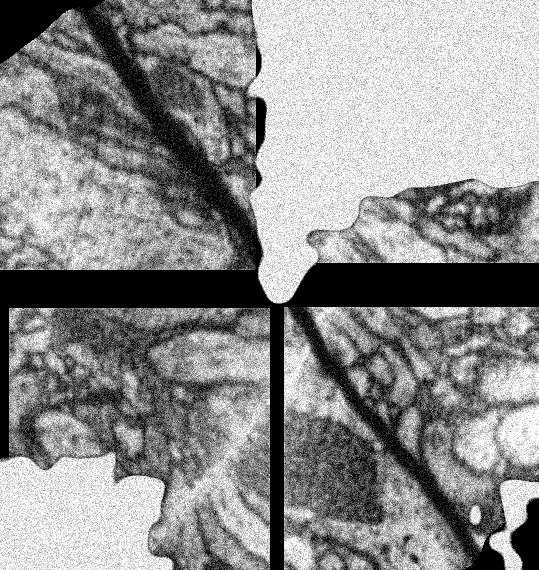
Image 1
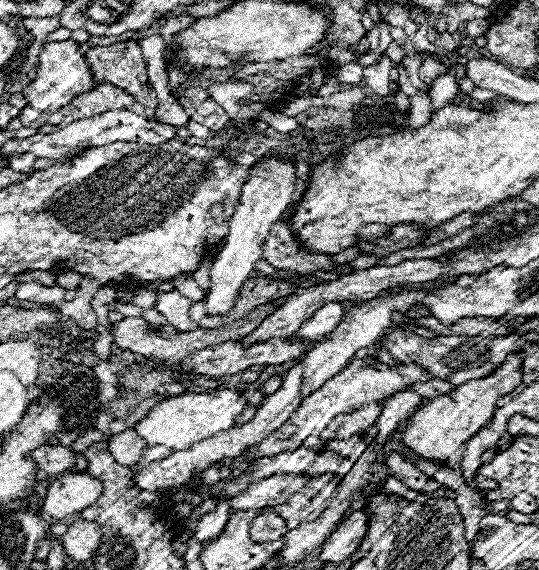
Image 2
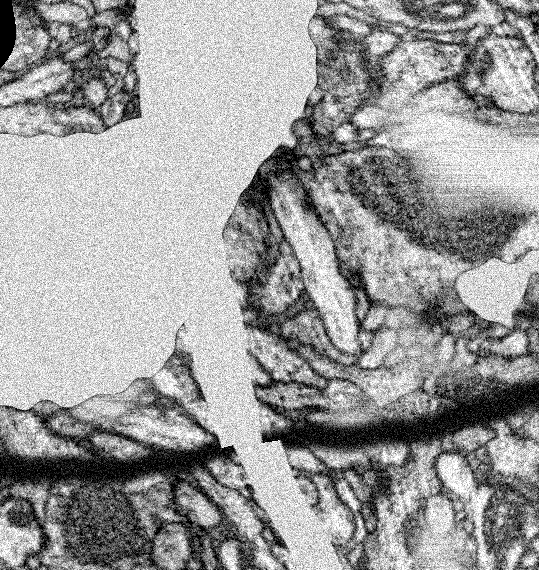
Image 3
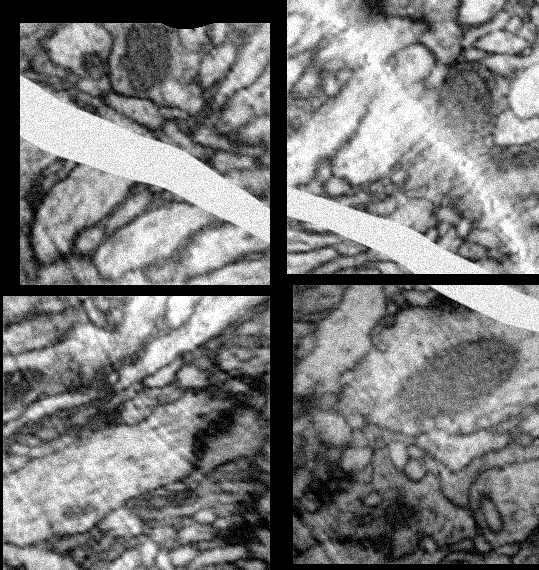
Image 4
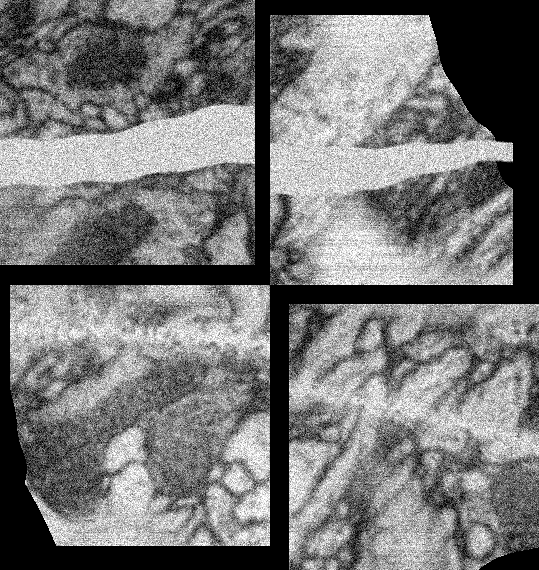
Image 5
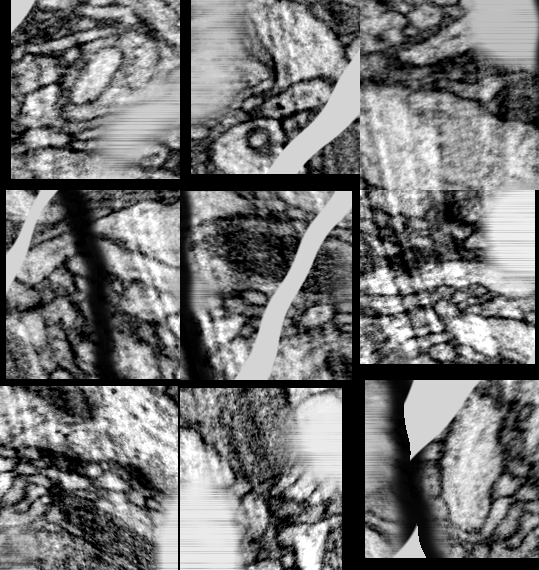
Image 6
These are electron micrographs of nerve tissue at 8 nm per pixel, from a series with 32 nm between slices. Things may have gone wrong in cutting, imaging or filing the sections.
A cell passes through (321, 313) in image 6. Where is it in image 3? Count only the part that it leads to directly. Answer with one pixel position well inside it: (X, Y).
(347, 134)

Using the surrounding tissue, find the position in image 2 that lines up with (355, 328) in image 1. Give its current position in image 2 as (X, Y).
(216, 336)

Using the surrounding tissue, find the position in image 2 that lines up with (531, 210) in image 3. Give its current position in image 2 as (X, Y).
(45, 199)

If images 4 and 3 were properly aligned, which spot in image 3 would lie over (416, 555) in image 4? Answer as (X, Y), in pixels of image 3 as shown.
(363, 31)

